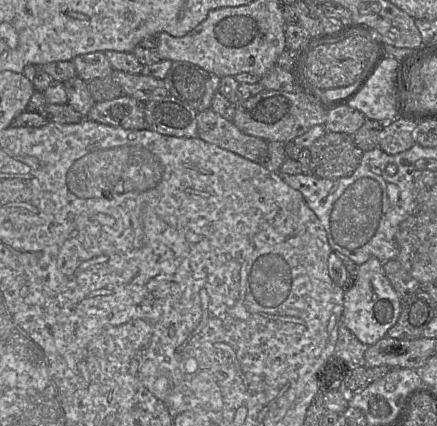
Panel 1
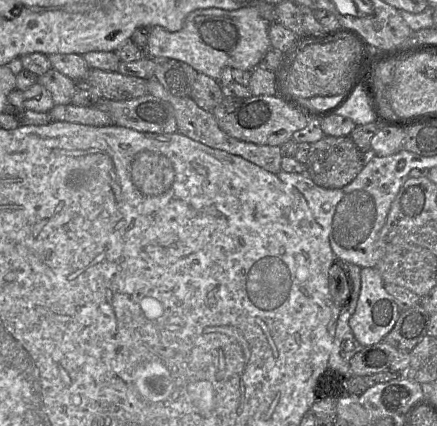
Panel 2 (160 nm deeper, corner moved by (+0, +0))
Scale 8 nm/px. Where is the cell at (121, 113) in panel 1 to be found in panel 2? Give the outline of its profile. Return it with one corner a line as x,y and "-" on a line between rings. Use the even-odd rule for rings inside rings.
55,105
48,113
51,121
93,126
107,126
112,124
110,116
97,106

